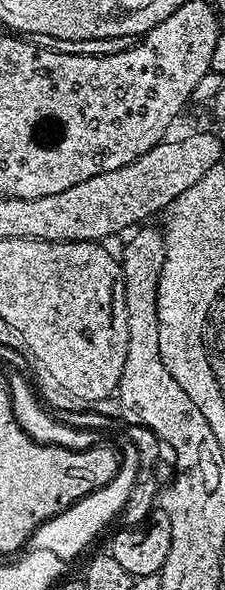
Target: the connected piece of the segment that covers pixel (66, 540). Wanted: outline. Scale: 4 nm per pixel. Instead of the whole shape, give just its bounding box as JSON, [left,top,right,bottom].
[31,439,139,559]

